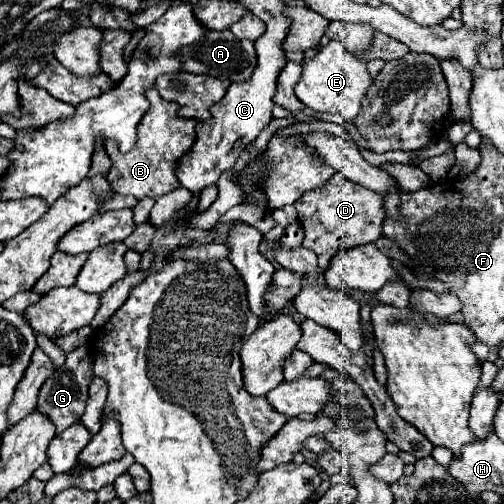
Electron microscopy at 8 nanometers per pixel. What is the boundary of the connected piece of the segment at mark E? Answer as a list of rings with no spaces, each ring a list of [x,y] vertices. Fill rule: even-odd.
[[[330,40],[312,60],[304,62],[302,68],[302,76],[294,90],[304,106],[318,114],[340,114],[344,122],[352,122],[358,116],[362,98],[372,86],[372,76],[364,60],[350,54],[340,40]]]

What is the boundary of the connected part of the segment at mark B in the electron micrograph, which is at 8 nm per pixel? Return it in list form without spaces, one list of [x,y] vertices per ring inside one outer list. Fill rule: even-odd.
[[[156,88],[146,92],[150,100],[150,110],[146,112],[144,120],[140,120],[138,126],[138,144],[128,152],[122,154],[118,150],[118,144],[108,140],[104,144],[104,150],[108,152],[112,160],[112,168],[108,172],[108,180],[114,188],[114,192],[120,192],[122,196],[136,196],[136,200],[152,196],[154,200],[166,192],[172,192],[180,188],[180,180],[176,176],[176,168],[180,160],[192,150],[192,142],[196,140],[196,119],[185,119],[176,116],[179,106],[167,102],[158,94]],[[169,115],[169,116],[168,116]]]

